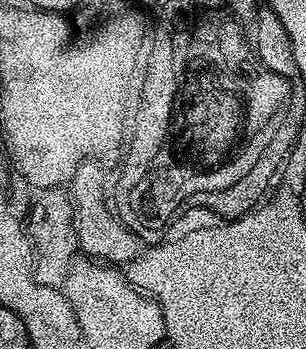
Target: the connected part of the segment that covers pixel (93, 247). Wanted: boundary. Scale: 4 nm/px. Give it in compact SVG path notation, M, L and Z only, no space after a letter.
M84 155L83 160L75 165L75 173L71 173L67 184L68 195L73 201L78 248L90 259L96 259L106 265L130 263L143 250L143 239L125 224L125 217L119 213L116 205L116 187L121 184L125 175L127 175L127 172L121 161L103 161L103 157Z

